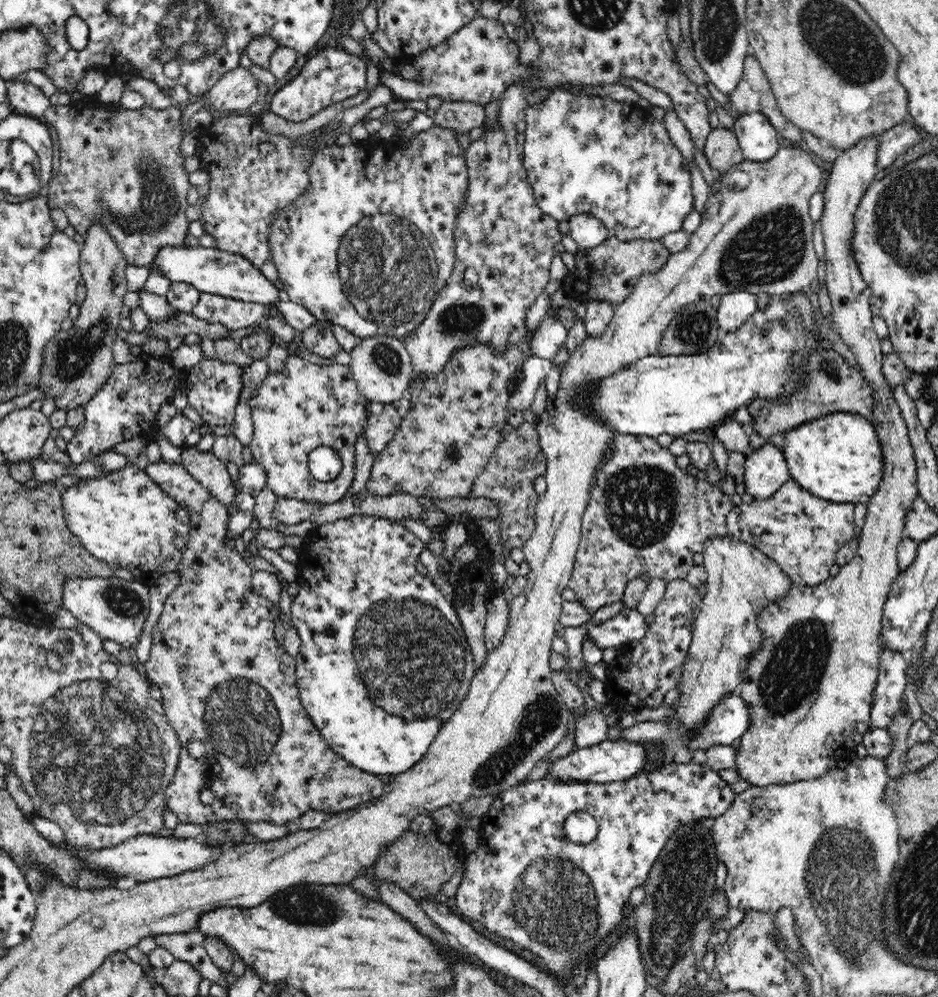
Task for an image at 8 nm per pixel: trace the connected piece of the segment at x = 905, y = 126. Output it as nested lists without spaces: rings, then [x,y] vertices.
[[[902,121],[892,128],[885,130],[880,136],[880,150],[878,150],[878,170],[892,164],[900,154],[905,154],[908,148],[922,142],[922,134],[918,128]]]

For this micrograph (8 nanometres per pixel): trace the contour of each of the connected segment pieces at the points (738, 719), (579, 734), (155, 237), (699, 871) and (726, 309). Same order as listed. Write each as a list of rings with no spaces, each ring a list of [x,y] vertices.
[[[737,692],[726,696],[716,704],[708,722],[698,728],[696,734],[688,740],[688,748],[710,748],[716,745],[731,745],[736,738],[742,738],[750,726],[750,705]]]
[[[591,711],[577,715],[572,750],[576,751],[600,744],[600,741],[606,740],[606,730],[610,725],[611,722],[602,711]]]
[[[98,102],[94,104],[86,104],[86,106],[50,106],[44,111],[44,118],[46,118],[47,124],[52,125],[52,128],[56,130],[56,136],[58,136],[58,146],[60,146],[60,167],[57,176],[46,185],[43,195],[46,199],[46,204],[50,210],[57,208],[61,210],[69,220],[69,224],[73,226],[75,232],[83,235],[87,228],[95,223],[98,219],[106,223],[108,231],[112,233],[112,237],[118,244],[118,247],[122,249],[124,255],[126,255],[126,260],[128,265],[136,267],[149,267],[152,264],[152,259],[154,255],[162,247],[179,247],[185,246],[184,244],[184,234],[186,234],[187,228],[186,217],[184,217],[184,209],[188,206],[186,203],[186,191],[190,187],[188,183],[188,177],[186,171],[182,168],[182,164],[185,158],[180,155],[178,146],[182,140],[182,135],[180,135],[180,114],[181,107],[172,106],[165,110],[156,110],[152,107],[144,106],[144,108],[139,109],[124,109],[113,107],[112,105],[102,106]]]
[[[714,820],[686,824],[666,842],[658,860],[644,882],[646,896],[638,904],[636,927],[645,968],[652,976],[663,979],[674,965],[689,957],[692,938],[704,910],[715,892],[716,860],[715,844],[710,834]]]
[[[750,293],[724,295],[717,308],[720,333],[732,332],[759,308],[757,296]]]

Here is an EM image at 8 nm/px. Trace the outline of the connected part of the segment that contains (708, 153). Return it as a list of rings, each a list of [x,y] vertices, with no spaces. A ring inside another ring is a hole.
[[[723,126],[714,127],[708,135],[704,155],[711,167],[722,172],[745,160],[735,132]]]

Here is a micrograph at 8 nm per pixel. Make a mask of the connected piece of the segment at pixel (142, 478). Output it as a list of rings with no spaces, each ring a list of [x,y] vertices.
[[[134,465],[113,471],[107,477],[90,478],[84,483],[71,486],[67,494],[62,496],[62,506],[68,527],[92,556],[111,566],[118,565],[123,574],[131,574],[147,585],[163,574],[176,571],[189,544],[191,513],[168,496],[146,472]]]

